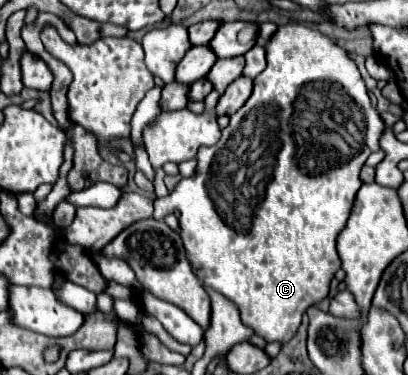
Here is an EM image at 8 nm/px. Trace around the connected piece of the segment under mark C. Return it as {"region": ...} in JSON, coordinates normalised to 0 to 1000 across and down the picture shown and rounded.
{"region":[[[740,64],[681,69],[681,80],[667,91],[667,101],[652,123],[652,165],[657,165],[652,187],[623,213],[618,256],[603,267],[603,277],[578,304],[564,309],[559,336],[544,347],[539,379],[515,395],[485,400],[480,464],[471,475],[446,475],[436,485],[436,496],[426,501],[426,512],[417,512],[407,528],[377,533],[377,581],[397,587],[417,565],[441,565],[446,645],[456,656],[466,704],[475,715],[490,715],[485,720],[490,747],[505,763],[520,763],[529,779],[564,795],[564,805],[578,805],[593,859],[613,880],[623,880],[627,896],[642,896],[652,912],[701,917],[725,891],[750,821],[760,821],[765,811],[775,811],[804,789],[809,747],[814,747],[819,725],[833,715],[833,688],[824,672],[824,629],[848,603],[873,512],[887,496],[887,480],[877,475],[882,448],[892,443],[897,421],[931,395],[926,373],[941,347],[941,325],[926,309],[926,299],[907,283],[897,224],[892,224],[868,160],[853,149],[853,139],[843,128],[833,128],[819,107],[784,91],[779,80],[740,69]]]}

